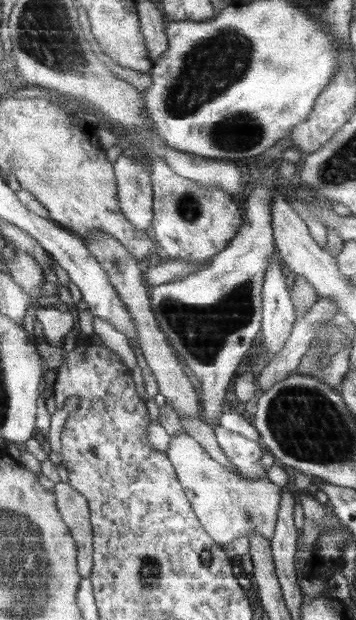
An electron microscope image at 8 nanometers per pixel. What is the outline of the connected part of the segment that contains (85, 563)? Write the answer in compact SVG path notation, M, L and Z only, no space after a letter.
M68 482L55 484L59 512L70 528L78 544L78 569L83 578L90 578L94 567L94 532L91 528L91 512L83 494Z

